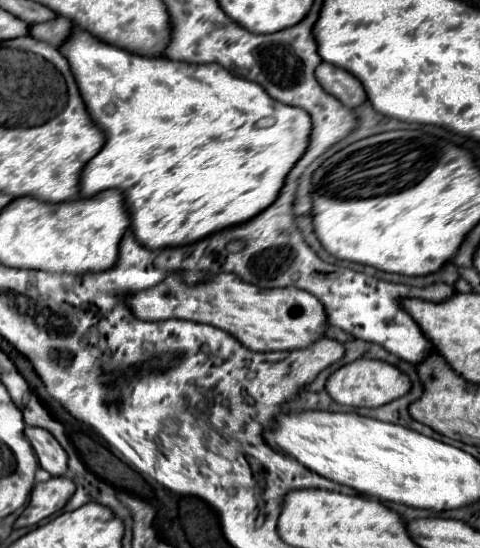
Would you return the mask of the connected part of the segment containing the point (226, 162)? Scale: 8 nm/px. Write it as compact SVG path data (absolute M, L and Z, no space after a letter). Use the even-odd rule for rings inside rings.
M77 25L73 29L77 33L69 37L61 55L69 61L91 119L107 137L105 147L81 173L81 197L93 197L113 187L127 191L139 181L151 181L145 187L145 201L135 207L139 213L131 215L137 241L149 249L195 243L215 231L249 221L277 199L287 173L307 149L309 113L271 99L261 85L235 77L217 63L189 65L167 57L141 57L99 41Z

